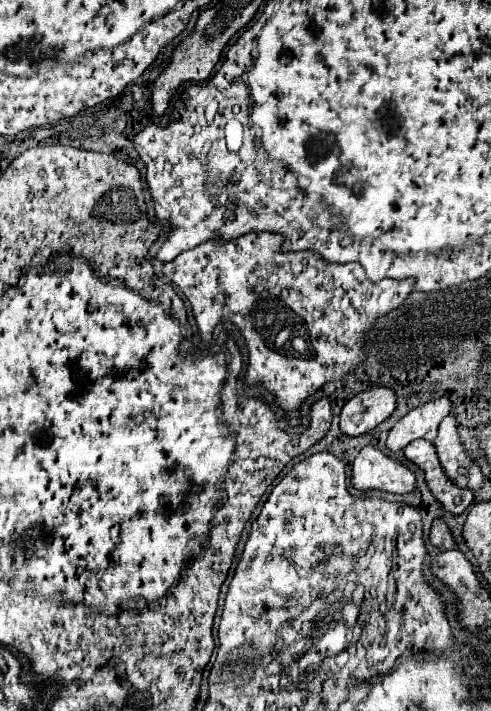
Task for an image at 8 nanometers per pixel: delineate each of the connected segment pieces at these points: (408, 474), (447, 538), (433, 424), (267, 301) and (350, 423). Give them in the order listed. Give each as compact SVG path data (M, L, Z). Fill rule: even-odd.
M366 446L352 464L352 486L356 490L384 490L408 494L414 490L414 472L400 462L384 456L378 448Z
M434 520L434 524L432 524L430 542L432 542L436 548L440 548L440 550L454 550L454 548L456 548L456 542L454 542L450 530L448 530L440 520Z
M444 396L444 398L438 398L438 400L432 400L428 404L422 404L414 410L410 410L388 434L388 440L386 440L386 448L390 452L400 452L404 450L410 442L418 440L418 438L424 438L424 440L434 440L436 432L438 432L438 426L442 422L442 418L446 418L450 414L450 400Z
M248 232L228 242L218 238L208 240L192 250L182 252L172 262L166 262L162 272L190 300L196 324L200 328L200 338L204 342L212 340L212 330L220 320L228 318L230 322L234 322L234 326L242 332L248 348L245 382L248 386L262 384L264 388L268 388L276 404L284 410L284 418L290 426L300 424L300 406L308 396L316 394L322 388L322 384L338 380L348 372L354 372L364 362L364 332L372 328L372 316L386 316L388 312L400 308L406 296L414 290L415 283L412 278L384 278L380 282L372 283L358 262L330 264L320 254L310 250L282 252L280 246L274 244L272 232ZM232 308L236 308L234 320L230 318Z
M374 386L348 400L340 414L344 436L362 436L382 424L396 408L396 394L390 388Z

